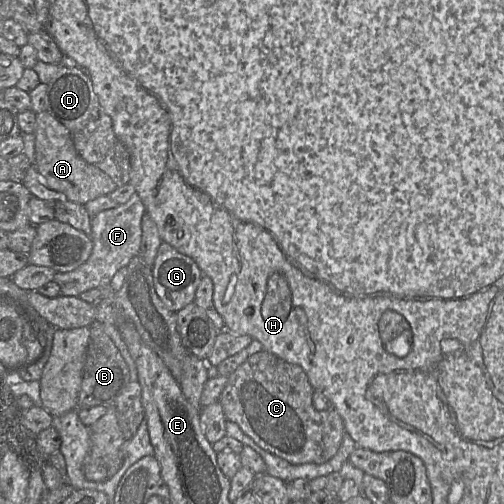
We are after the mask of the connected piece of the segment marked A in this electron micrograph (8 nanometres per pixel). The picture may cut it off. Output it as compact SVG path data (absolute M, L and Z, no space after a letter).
M47 110L37 113L34 136L34 165L50 189L64 194L70 201L85 205L100 196L111 194L117 188L111 177L80 157L70 131Z

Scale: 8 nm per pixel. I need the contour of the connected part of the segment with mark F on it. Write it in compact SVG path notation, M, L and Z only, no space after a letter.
M135 192L125 204L102 211L91 218L90 237L93 248L88 260L77 269L56 273L55 281L61 290L61 295L79 297L81 293L97 287L109 287L115 273L127 267L130 260L139 254L142 241L142 218L146 213L141 198Z

